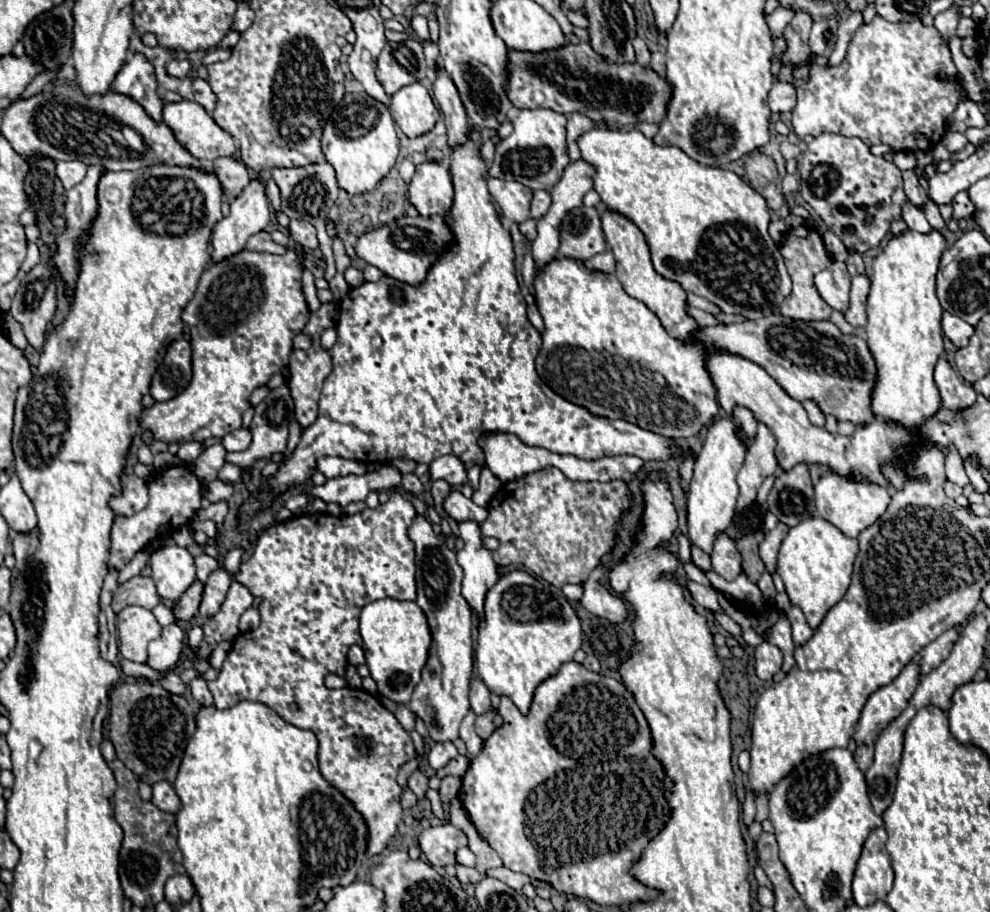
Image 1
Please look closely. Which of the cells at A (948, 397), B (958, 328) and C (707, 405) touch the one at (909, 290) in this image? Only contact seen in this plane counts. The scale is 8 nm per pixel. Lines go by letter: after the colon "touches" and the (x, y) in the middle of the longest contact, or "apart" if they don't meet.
A: touches (934, 382)
B: touches (940, 323)
C: touches (876, 376)

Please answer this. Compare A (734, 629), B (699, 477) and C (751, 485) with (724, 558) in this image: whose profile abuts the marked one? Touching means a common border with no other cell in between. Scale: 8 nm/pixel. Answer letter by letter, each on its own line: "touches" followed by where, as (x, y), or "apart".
A: apart
B: touches (714, 542)
C: apart

